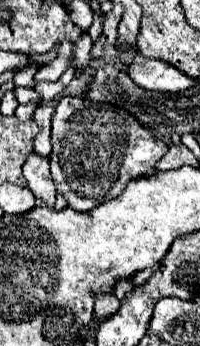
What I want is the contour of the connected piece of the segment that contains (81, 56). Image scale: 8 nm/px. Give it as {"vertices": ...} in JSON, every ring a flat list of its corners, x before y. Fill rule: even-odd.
{"vertices":[[82,32,82,36,76,42,76,58,72,62,72,66,76,66,78,70,84,68,88,64,88,58,90,58,90,54,86,52,86,44,92,44,92,38,86,32]]}

